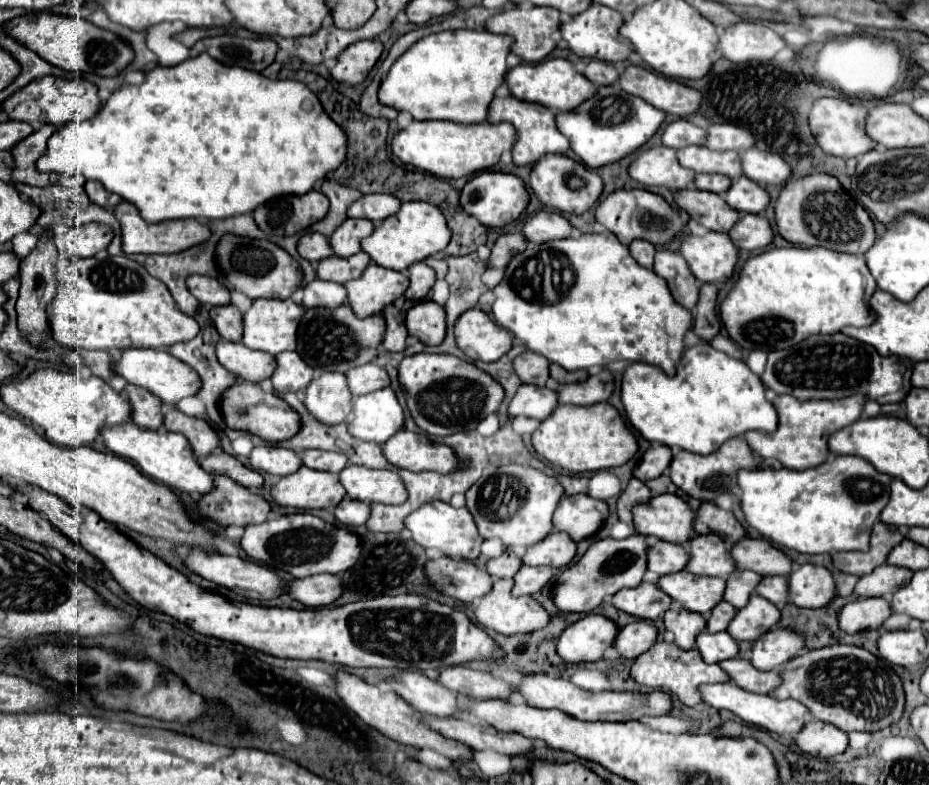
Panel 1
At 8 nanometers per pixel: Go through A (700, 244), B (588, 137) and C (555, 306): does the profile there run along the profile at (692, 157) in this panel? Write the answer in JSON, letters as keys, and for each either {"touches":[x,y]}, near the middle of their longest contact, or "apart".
{"A":"apart","B":"apart","C":"apart"}

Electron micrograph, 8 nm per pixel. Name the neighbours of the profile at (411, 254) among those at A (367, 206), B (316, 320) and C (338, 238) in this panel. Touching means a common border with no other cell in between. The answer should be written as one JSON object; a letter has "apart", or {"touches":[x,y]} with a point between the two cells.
{"A":{"touches":[390,216]},"B":"apart","C":{"touches":[366,236]}}

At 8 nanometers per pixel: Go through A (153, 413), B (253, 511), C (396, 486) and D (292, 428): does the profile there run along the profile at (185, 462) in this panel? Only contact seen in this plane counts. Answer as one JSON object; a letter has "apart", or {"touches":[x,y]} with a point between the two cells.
{"A":{"touches":[145,428]},"B":{"touches":[211,489]},"C":"apart","D":"apart"}

